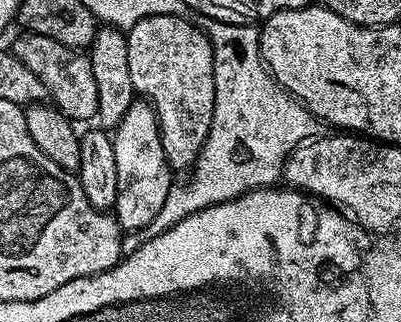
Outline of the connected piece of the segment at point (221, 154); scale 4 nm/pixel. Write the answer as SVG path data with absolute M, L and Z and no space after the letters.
M204 19L202 30L212 43L216 62L216 86L220 88L214 97L212 128L208 134L208 140L202 145L200 155L187 176L189 179L185 181L184 187L173 185L166 197L166 202L162 204L161 211L158 212L158 217L154 217L150 228L152 235L161 235L178 221L202 209L237 199L238 196L245 195L247 191L257 191L259 187L279 184L284 174L284 161L288 158L288 154L300 144L317 138L322 131L321 120L317 119L300 100L285 91L264 63L264 58L260 55L259 26Z

